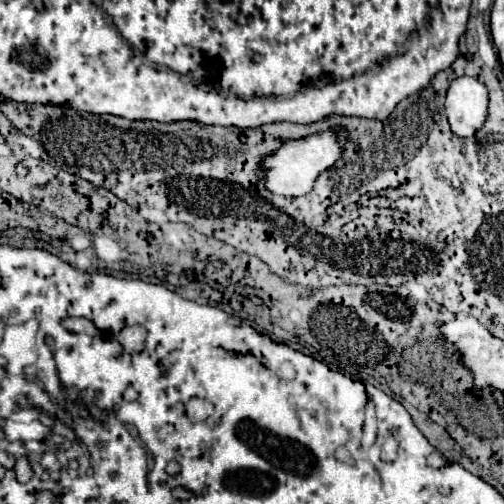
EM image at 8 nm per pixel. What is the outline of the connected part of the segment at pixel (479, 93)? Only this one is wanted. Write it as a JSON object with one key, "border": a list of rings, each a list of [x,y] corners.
{"border":[[[457,77],[447,90],[445,113],[455,135],[473,135],[487,117],[487,87],[473,77]]]}

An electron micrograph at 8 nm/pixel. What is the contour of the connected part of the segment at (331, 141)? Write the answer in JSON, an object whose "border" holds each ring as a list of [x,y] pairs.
{"border":[[[329,127],[329,129],[313,133],[309,137],[311,137],[311,141],[307,141],[307,137],[287,139],[273,153],[261,157],[259,175],[271,193],[277,193],[283,197],[307,195],[313,189],[315,179],[321,173],[325,173],[327,169],[331,169],[331,165],[335,165],[335,161],[339,161],[339,157],[343,157],[345,143],[349,141],[347,127]]]}

